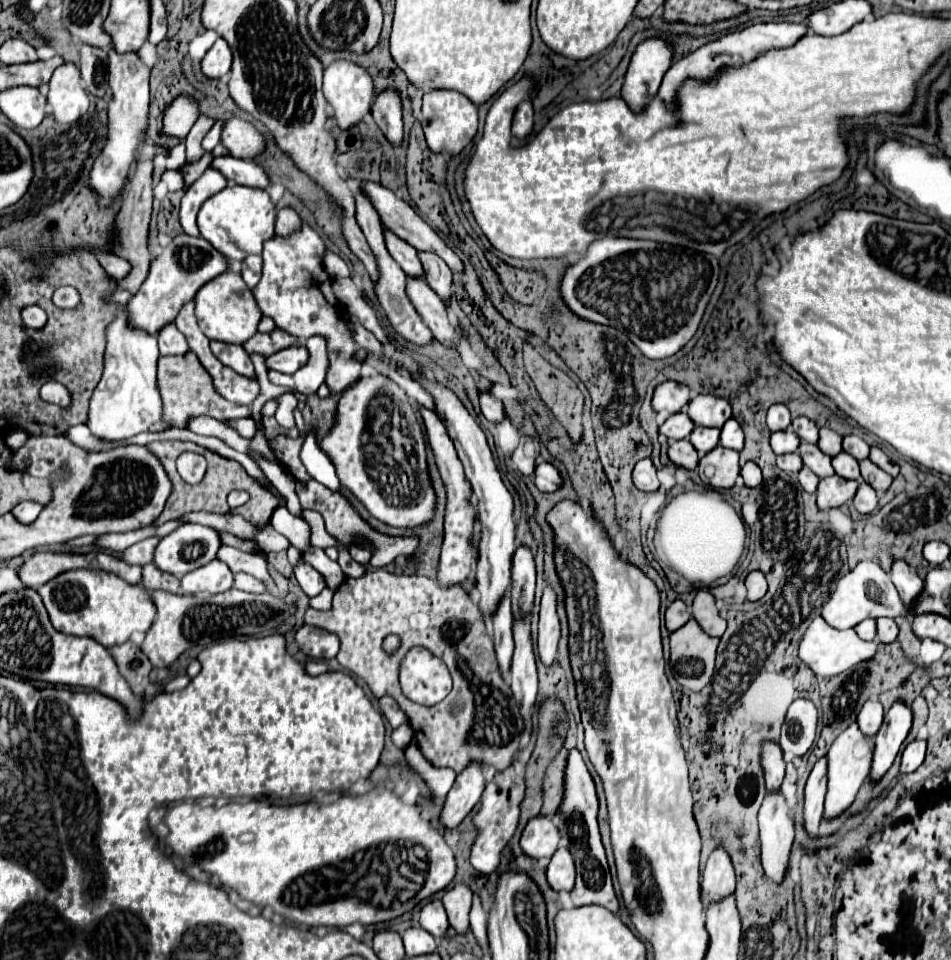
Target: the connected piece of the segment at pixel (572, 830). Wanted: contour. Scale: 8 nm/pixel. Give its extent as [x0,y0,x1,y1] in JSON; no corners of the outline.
[553,752,619,914]

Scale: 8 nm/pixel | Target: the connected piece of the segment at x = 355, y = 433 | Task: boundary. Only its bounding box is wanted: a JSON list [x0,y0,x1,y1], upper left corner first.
[321,376,435,528]

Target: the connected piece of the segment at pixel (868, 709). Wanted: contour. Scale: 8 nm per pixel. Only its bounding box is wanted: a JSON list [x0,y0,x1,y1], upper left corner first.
[857,700,883,738]

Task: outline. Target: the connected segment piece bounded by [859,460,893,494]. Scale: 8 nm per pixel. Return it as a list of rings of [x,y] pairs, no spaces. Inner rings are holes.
[[[861,460],[859,466],[861,466],[861,476],[863,476],[863,480],[865,480],[871,488],[875,488],[879,494],[883,494],[883,492],[891,486],[893,478],[891,478],[889,474],[885,474],[881,468],[877,468],[871,460]]]

